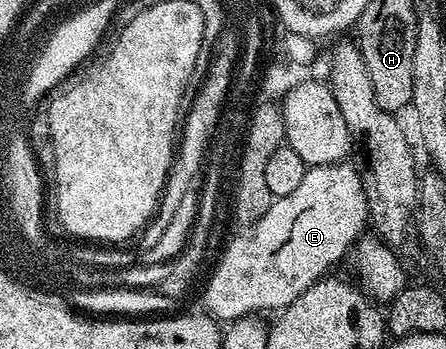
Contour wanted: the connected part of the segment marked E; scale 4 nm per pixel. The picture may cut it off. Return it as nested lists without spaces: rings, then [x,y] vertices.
[[[349,164],[309,167],[292,193],[275,197],[270,210],[250,230],[229,242],[204,288],[207,315],[231,322],[263,313],[263,308],[282,310],[314,282],[323,280],[347,252],[349,255],[353,251],[369,219],[364,182],[359,171]]]

